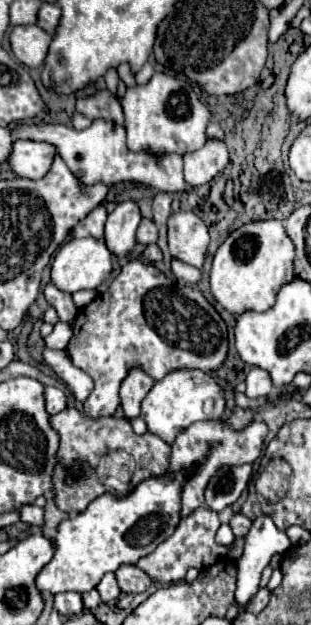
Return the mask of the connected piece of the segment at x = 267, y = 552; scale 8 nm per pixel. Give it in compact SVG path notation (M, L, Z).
M263 514L253 520L251 530L247 532L245 552L237 560L239 576L237 576L235 600L239 602L239 606L245 606L253 598L253 592L257 592L261 572L269 564L271 556L287 552L289 546L291 542L287 534L273 524L271 516Z

